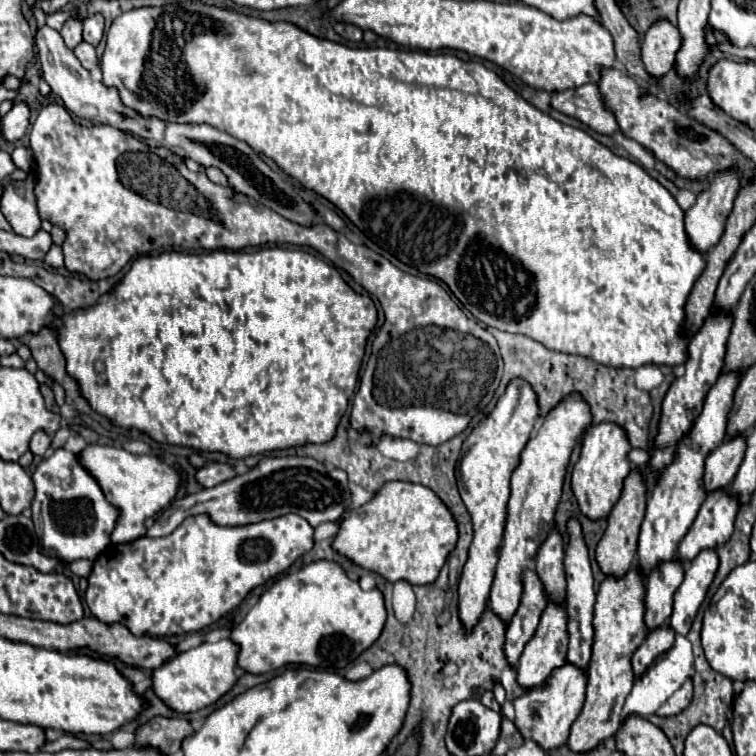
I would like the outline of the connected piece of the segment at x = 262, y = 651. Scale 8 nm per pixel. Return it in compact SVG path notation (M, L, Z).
M321 560L321 562L311 562L307 566L303 566L301 570L293 572L293 574L285 574L283 578L279 578L279 582L275 582L271 588L267 588L263 592L263 596L259 598L259 602L247 612L247 616L231 630L231 642L235 642L239 646L239 654L237 654L237 666L243 668L245 672L251 672L251 674L265 674L265 672L271 672L271 670L277 670L281 666L287 666L287 664L305 664L305 666L313 666L313 668L321 668L321 670L329 670L329 672L337 672L337 670L343 670L347 664L351 664L353 660L359 658L359 654L363 650L367 650L381 634L383 630L383 624L385 624L385 606L383 606L383 594L373 588L369 592L361 590L357 582L349 580L347 574L343 572L343 568L335 562L327 562L327 560Z

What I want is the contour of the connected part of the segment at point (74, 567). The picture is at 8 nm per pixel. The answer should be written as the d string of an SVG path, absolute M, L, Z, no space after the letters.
M75 560L75 562L69 564L69 570L71 570L73 574L77 574L77 576L85 576L85 578L89 576L91 568L93 568L93 562L89 562L89 560Z

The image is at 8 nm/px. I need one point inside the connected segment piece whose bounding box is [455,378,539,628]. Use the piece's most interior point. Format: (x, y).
(489, 455)

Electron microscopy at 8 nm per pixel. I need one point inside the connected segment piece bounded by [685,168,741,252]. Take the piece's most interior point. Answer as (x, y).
(705, 223)

